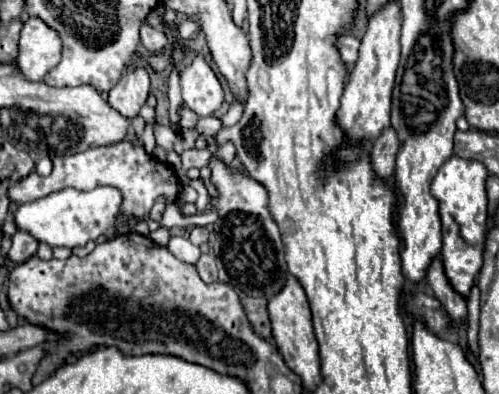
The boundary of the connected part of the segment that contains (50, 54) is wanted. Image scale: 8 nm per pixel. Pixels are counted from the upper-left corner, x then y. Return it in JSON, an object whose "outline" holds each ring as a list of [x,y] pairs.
{"outline":[[[31,16],[21,30],[17,68],[29,80],[43,80],[43,76],[55,68],[61,60],[61,36],[41,18]]]}

